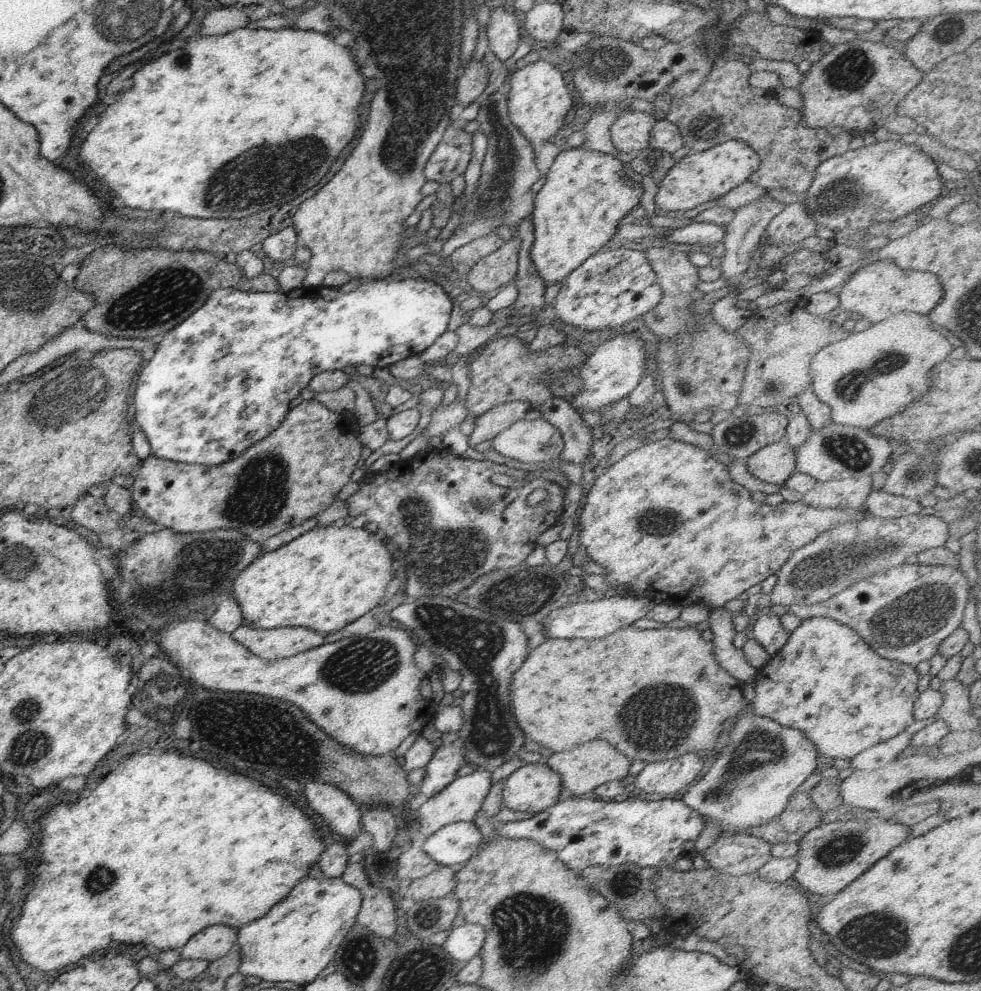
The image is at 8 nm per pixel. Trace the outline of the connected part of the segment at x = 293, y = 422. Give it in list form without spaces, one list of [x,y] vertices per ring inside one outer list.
[[[312,398],[290,408],[284,422],[274,432],[230,462],[204,466],[154,458],[150,454],[135,474],[131,490],[134,508],[140,508],[150,520],[175,533],[236,529],[246,534],[248,540],[263,544],[283,530],[300,526],[327,510],[336,501],[341,489],[350,482],[363,446],[358,440],[360,432],[357,423],[351,422],[348,417],[348,412],[335,413]]]

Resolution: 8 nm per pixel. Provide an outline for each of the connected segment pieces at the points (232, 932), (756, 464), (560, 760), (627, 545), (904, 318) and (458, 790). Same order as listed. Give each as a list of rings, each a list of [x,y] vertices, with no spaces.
[[[212,925],[198,932],[186,946],[180,948],[180,959],[217,960],[230,952],[238,942],[238,929],[228,925]]]
[[[785,439],[755,452],[748,457],[747,469],[755,477],[768,484],[784,484],[796,473],[796,452]]]
[[[591,740],[569,751],[553,753],[547,760],[547,765],[560,774],[562,778],[562,793],[567,797],[584,797],[588,792],[594,792],[598,786],[621,781],[629,773],[631,761],[616,748],[612,748],[606,740]]]
[[[668,437],[643,444],[609,466],[595,480],[586,498],[582,514],[575,519],[582,528],[578,538],[581,547],[596,564],[608,570],[605,577],[610,588],[630,590],[633,596],[650,598],[656,605],[663,601],[722,608],[780,570],[796,550],[810,544],[822,532],[867,517],[863,507],[822,510],[801,500],[775,506],[754,502],[750,492],[730,478],[727,466],[716,456]]]
[[[895,314],[862,332],[852,331],[846,338],[819,350],[812,361],[812,390],[820,402],[832,408],[832,423],[870,431],[884,418],[904,412],[914,400],[930,387],[930,368],[948,358],[953,348],[950,342],[930,326],[930,320],[920,314]]]
[[[475,771],[473,774],[455,778],[444,790],[438,792],[436,796],[428,798],[428,801],[422,804],[414,812],[415,820],[418,823],[418,833],[414,836],[415,844],[421,840],[432,836],[436,830],[458,821],[474,821],[492,788],[492,773],[489,771]]]

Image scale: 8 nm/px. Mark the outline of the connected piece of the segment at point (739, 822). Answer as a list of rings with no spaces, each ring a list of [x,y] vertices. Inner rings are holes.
[[[751,708],[740,710],[737,718],[730,732],[726,733],[726,746],[722,748],[716,762],[711,764],[708,773],[704,774],[702,780],[698,780],[681,799],[686,806],[699,812],[705,820],[720,824],[720,832],[726,835],[744,833],[752,826],[766,824],[780,816],[796,788],[817,768],[818,758],[821,756],[818,754],[818,748],[804,736],[804,732],[796,728],[786,728],[774,722],[772,718],[755,715]]]

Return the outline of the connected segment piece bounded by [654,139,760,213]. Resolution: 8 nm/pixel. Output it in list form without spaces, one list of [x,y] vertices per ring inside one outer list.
[[[729,140],[708,150],[695,152],[677,160],[668,174],[658,183],[658,194],[654,198],[658,213],[690,210],[700,204],[720,200],[729,190],[746,182],[758,170],[760,158],[746,142]]]

